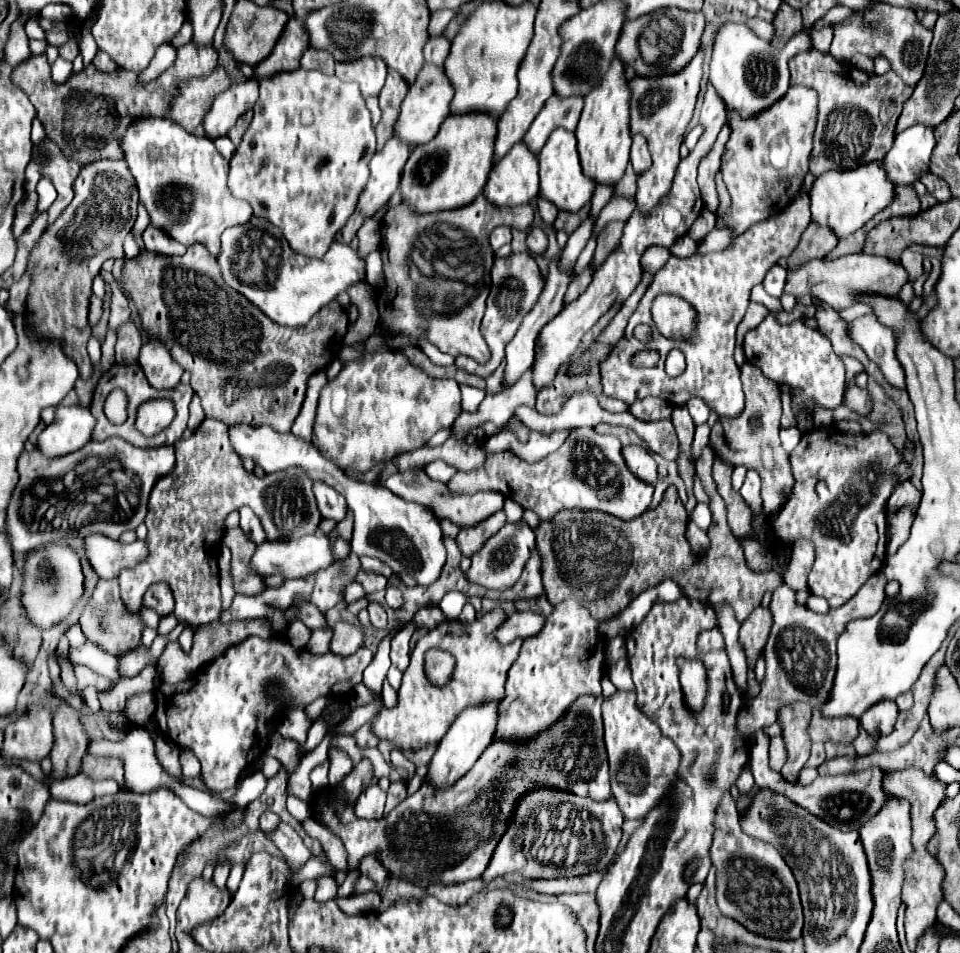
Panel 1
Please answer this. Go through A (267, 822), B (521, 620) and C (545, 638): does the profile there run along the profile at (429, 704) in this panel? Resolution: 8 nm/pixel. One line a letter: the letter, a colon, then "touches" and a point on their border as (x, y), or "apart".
A: apart
B: touches (498, 639)
C: touches (508, 671)

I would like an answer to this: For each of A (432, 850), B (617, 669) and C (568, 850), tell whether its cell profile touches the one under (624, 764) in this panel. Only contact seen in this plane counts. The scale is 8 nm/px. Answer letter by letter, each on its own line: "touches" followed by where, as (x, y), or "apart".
A: touches (605, 747)
B: touches (625, 690)
C: touches (618, 805)

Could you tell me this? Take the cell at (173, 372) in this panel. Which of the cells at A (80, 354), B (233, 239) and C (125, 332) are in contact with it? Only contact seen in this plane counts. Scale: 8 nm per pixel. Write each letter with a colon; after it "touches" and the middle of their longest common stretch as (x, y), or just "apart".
A: apart
B: apart
C: touches (139, 351)

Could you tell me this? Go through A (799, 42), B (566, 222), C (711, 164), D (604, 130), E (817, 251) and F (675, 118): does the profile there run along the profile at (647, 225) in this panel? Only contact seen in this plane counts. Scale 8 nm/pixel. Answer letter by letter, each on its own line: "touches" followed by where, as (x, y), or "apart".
A: touches (718, 97)
B: apart
C: touches (700, 163)
D: apart
E: apart
F: touches (665, 194)

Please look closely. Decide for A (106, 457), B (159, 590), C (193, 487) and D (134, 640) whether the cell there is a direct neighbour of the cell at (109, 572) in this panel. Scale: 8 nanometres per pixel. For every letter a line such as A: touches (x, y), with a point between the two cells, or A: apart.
A: touches (102, 534)
B: apart
C: touches (139, 562)
D: touches (109, 578)

